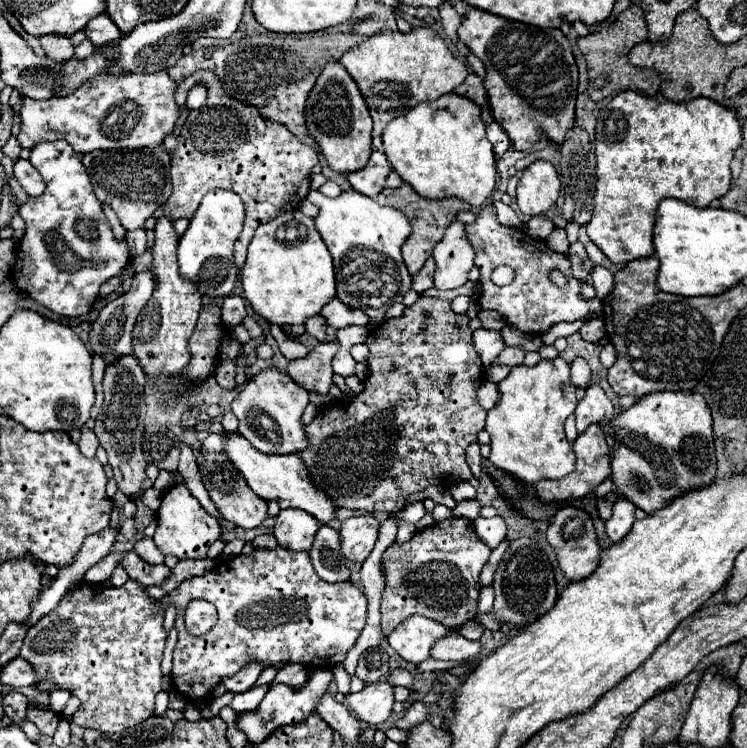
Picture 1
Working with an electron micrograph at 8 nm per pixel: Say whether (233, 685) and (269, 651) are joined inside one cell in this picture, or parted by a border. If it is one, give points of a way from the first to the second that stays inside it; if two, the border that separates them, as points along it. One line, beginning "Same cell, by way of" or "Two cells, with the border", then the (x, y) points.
Two cells, with the border (220, 683), (221, 677), (233, 676), (234, 674), (240, 672), (240, 670), (243, 670), (244, 666), (247, 666), (248, 664), (260, 663), (264, 668)

